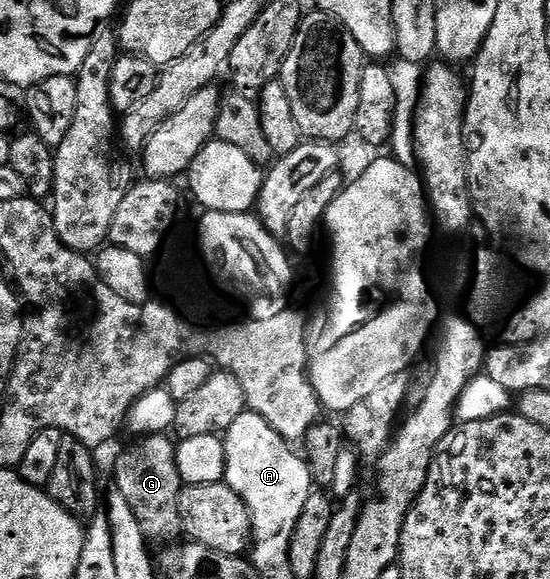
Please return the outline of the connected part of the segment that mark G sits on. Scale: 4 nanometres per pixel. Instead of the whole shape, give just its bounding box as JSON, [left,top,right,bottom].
[113,434,183,545]

